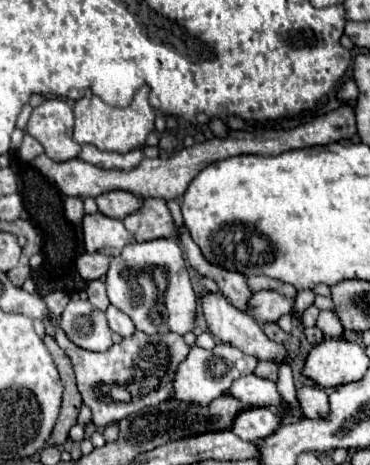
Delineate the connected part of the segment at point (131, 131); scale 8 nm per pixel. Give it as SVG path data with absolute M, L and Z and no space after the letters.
M144 85L128 107L118 109L118 107L106 105L100 97L86 91L86 95L74 103L74 115L76 115L74 141L80 145L90 143L90 145L96 145L98 149L116 151L116 153L142 149L146 145L148 133L154 131L154 109L148 103L148 95L150 95L150 87Z

